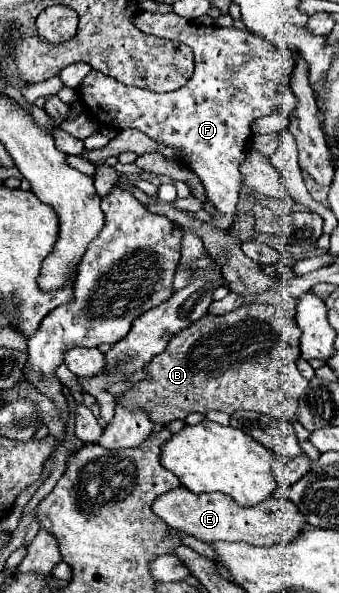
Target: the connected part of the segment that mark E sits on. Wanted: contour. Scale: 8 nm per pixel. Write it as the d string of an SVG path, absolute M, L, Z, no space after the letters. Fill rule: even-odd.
M180 486L178 490L170 490L164 496L158 496L152 504L152 510L170 528L182 530L204 542L224 540L224 542L246 542L252 546L268 546L284 540L294 540L300 534L300 530L306 526L304 516L288 500L272 498L258 506L242 508L222 492L194 494L184 486Z

